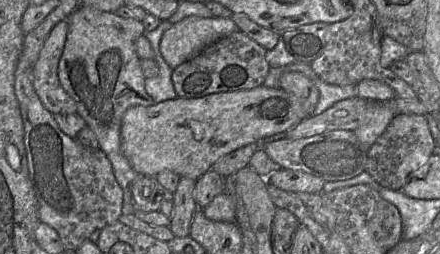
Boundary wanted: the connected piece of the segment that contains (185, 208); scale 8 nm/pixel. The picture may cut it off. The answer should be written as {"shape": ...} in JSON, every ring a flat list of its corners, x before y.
{"shape":[[181,177,173,197,173,210,169,213,171,223,169,228,176,237,186,237,190,234,191,224,198,205,194,199,196,181]]}

